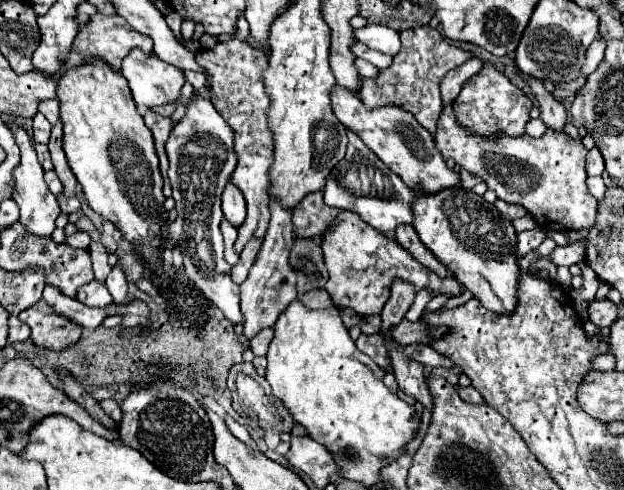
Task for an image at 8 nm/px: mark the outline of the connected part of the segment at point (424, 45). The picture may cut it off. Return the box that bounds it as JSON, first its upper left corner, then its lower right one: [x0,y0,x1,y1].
[359,25,473,135]

